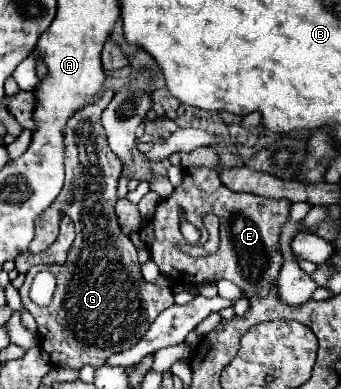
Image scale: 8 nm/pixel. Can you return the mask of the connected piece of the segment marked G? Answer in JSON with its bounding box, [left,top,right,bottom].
[18,89,174,369]

